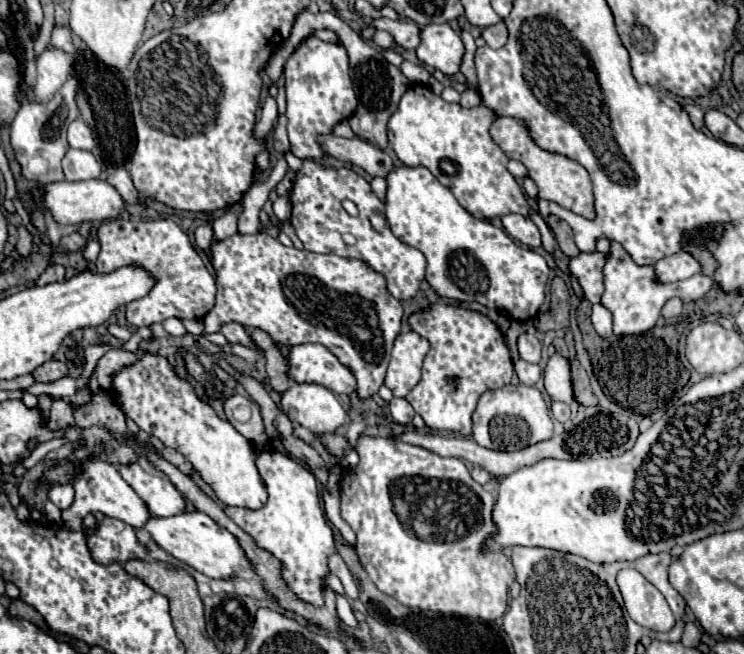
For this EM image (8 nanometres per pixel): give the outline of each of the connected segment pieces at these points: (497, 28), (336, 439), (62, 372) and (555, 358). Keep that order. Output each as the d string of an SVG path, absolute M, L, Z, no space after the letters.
M500 21L500 23L492 25L492 27L486 27L484 33L482 33L482 37L484 37L486 45L492 47L492 49L504 47L506 41L508 41L508 29L506 29L506 23Z
M332 433L332 435L322 435L322 441L328 445L328 451L332 455L344 455L348 451L348 443L340 433Z
M50 359L50 361L42 363L40 367L36 367L32 371L32 377L34 377L36 383L54 383L54 381L58 381L62 377L68 377L68 373L70 373L68 365L56 361L56 359Z
M554 353L548 359L548 365L544 369L544 389L552 401L572 403L572 383L570 383L570 365L568 359Z

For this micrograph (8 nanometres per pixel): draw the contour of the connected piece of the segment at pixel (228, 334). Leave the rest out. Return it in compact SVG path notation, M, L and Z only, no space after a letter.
M226 323L222 327L222 335L230 341L230 343L238 343L238 345L244 345L244 347L250 347L250 349L258 349L256 341L250 337L250 333L240 325L240 323Z

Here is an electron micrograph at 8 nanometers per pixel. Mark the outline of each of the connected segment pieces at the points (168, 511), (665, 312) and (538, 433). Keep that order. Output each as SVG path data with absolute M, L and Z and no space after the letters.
M140 463L118 465L122 479L138 493L138 497L146 503L148 511L156 517L172 517L182 513L184 497L182 493L168 481L166 475L146 469Z
M670 299L662 307L662 317L664 319L676 319L676 317L680 317L680 313L682 313L682 301L680 299Z
M504 385L500 389L486 391L472 415L472 437L478 445L494 451L518 451L532 443L552 437L552 419L548 415L546 401L536 387L528 385Z

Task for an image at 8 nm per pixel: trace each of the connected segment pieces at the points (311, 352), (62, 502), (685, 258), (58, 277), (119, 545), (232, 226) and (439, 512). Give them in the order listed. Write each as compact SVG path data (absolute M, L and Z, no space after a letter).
M320 343L298 345L288 359L290 377L298 383L320 383L334 393L350 395L358 389L354 373L338 361L338 357Z
M56 483L56 485L48 491L48 499L50 499L54 505L58 505L60 509L68 509L70 503L72 503L72 499L74 499L74 489L72 489L70 483L64 483L64 485Z
M686 251L664 257L656 263L656 275L660 281L670 283L670 281L680 281L680 279L688 279L696 273L702 271L702 265Z
M50 265L42 275L40 279L36 281L36 285L46 285L46 283L60 283L64 281L64 267L62 265Z
M104 517L96 531L88 531L88 545L92 551L92 557L108 565L112 561L128 561L128 559L144 559L146 549L136 539L134 529L126 525L120 519Z
M236 203L230 207L222 217L214 221L214 237L216 239L226 239L228 235L234 235L238 231L238 217L242 213L242 205Z
M360 435L356 445L354 445L360 463L350 471L350 475L342 477L342 519L354 529L356 533L356 551L360 557L362 567L366 569L368 577L374 581L374 585L394 597L398 603L402 603L404 607L410 609L418 609L418 611L434 611L434 613L444 613L444 615L460 615L460 617L474 617L474 619L482 619L482 621L496 621L504 615L506 607L508 607L508 589L516 579L516 571L512 561L504 555L504 551L488 551L486 549L486 541L492 539L498 533L498 527L492 519L492 511L494 511L494 495L488 493L482 485L478 485L472 477L468 467L462 463L462 459L456 457L440 457L438 453L432 453L424 447L418 445L410 445L410 443L402 443L396 437L370 437L370 435Z

